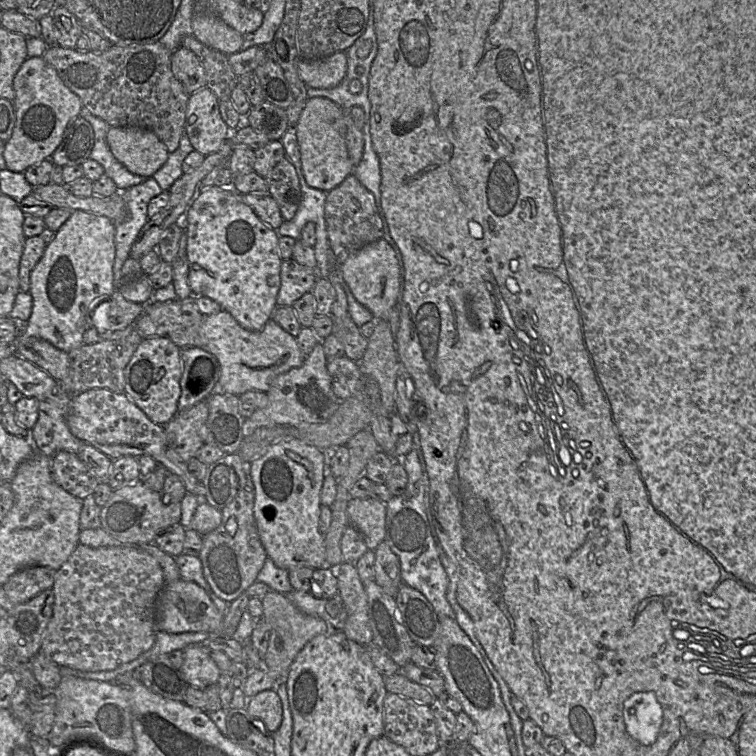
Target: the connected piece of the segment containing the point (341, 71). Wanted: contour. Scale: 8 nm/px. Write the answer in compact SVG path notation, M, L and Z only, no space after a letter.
M336 52L328 57L305 61L299 60L297 70L307 87L331 89L340 84L347 72L345 52Z

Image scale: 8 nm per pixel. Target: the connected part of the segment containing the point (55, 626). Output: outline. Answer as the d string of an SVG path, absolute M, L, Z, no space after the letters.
M78 544L69 559L55 575L55 582L52 587L54 592L53 615L44 632L42 645L38 653L43 653L59 667L70 667L84 672L112 671L121 665L135 660L141 654L148 651L155 643L157 634L156 604L164 585L164 574L158 561L139 546L91 548Z

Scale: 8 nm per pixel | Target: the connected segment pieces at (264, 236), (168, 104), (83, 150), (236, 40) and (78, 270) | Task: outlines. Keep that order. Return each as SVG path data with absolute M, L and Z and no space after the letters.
M210 186L203 190L183 214L181 228L187 235L188 282L192 295L206 296L229 312L246 330L263 329L277 308L277 295L281 286L282 258L279 252L279 234L263 223L253 209L241 200L235 189Z
M160 42L111 45L103 52L48 46L42 57L94 116L111 127L134 126L151 130L165 144L169 153L179 147L185 131L190 94L174 76L172 52Z
M77 116L64 130L62 140L50 160L55 166L82 165L90 158L94 145L94 132L91 124Z
M195 13L192 19L193 36L202 44L226 55L241 51L243 35L210 13Z
M83 210L71 212L68 220L55 232L54 239L46 245L43 256L31 271L29 292L33 306L29 320L22 326L22 335L39 337L67 353L84 345L83 335L89 328L92 311L116 290L113 273L115 234L115 224L108 217Z

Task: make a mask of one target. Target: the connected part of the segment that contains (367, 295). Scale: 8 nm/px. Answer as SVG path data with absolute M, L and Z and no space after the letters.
M380 238L375 242L372 242L368 245L365 245L360 250L351 254L341 265L338 265L338 267L340 269L340 272L341 272L341 275L342 275L342 278L343 278L344 282L349 287L349 289L353 293L356 300L361 305L363 305L364 307L366 307L368 310L371 311L371 313L374 316L374 319L376 319L376 320L379 320L379 319L388 320L392 311L393 311L393 308L396 306L398 301L399 301L399 309L400 309L400 301L401 301L401 295L402 295L402 290L403 290L404 264L403 264L403 260L402 260L402 256L401 256L400 251L395 252L393 247L385 239Z

